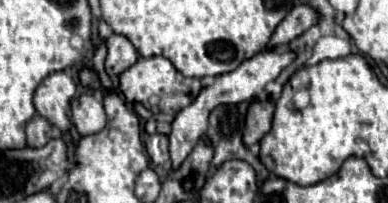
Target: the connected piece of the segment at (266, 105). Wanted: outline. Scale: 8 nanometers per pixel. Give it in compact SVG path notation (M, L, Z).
M261 100L251 102L247 118L245 118L245 130L243 130L243 144L251 146L259 142L269 130L271 130L271 118L273 118L273 102Z

